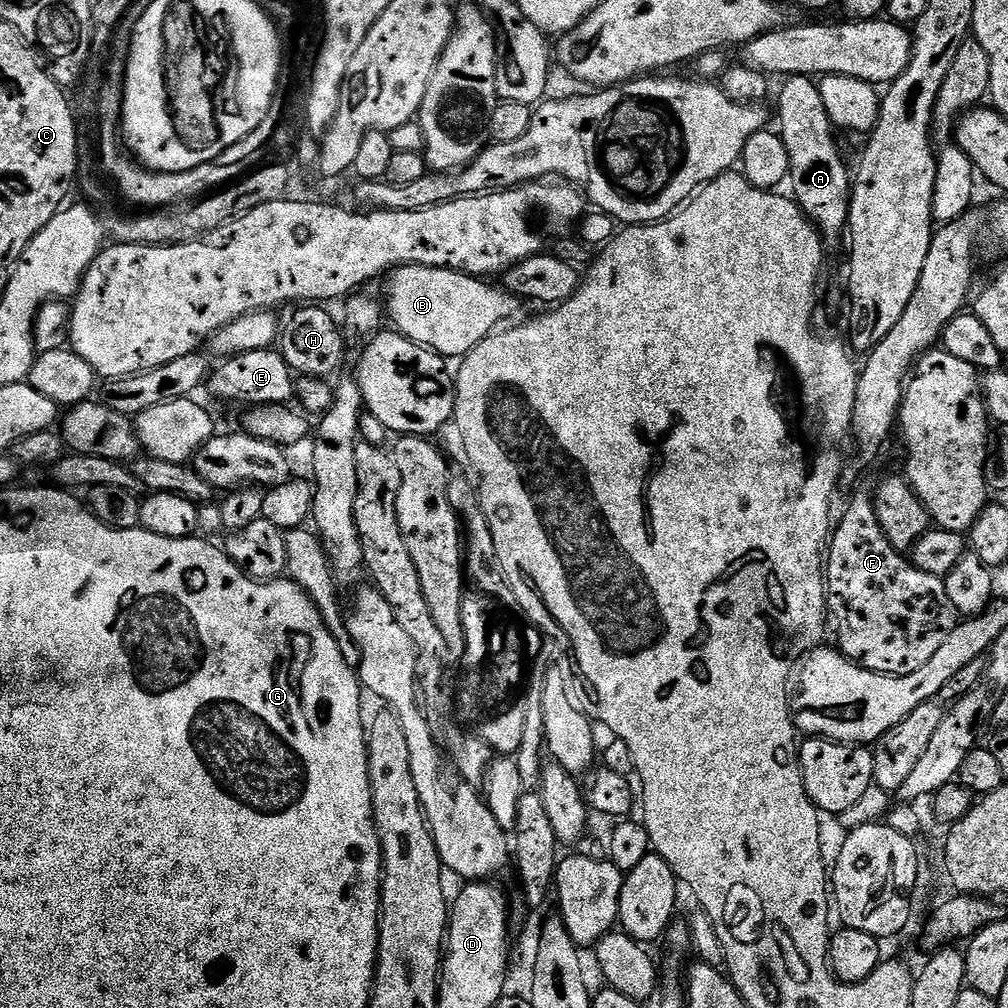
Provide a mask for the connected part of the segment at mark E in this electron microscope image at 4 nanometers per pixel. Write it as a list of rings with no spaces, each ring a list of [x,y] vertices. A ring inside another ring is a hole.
[[[275,347],[237,352],[221,364],[224,365],[218,369],[215,367],[206,381],[206,388],[220,400],[229,400],[232,404],[246,404],[245,406],[288,406],[297,395],[297,377],[282,352]]]

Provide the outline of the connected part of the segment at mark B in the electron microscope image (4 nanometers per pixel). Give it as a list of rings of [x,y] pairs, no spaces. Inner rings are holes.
[[[406,264],[403,268],[395,269],[391,273],[392,285],[388,288],[388,304],[386,300],[386,312],[390,317],[391,327],[407,340],[413,340],[428,348],[431,352],[438,353],[445,358],[463,358],[467,356],[478,342],[493,335],[516,312],[517,297],[507,290],[499,287],[491,288],[491,283],[483,279],[467,276],[464,272],[455,272],[449,268],[427,268],[417,264]]]

